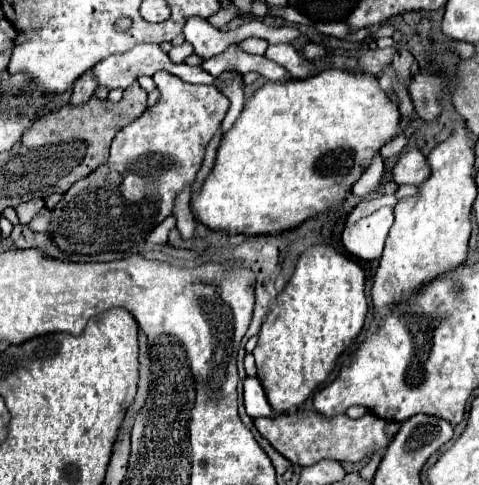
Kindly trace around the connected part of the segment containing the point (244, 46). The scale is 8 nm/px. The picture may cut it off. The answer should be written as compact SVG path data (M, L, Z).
M250 37L238 43L240 51L246 51L250 55L264 55L264 51L268 49L268 41L266 39L258 39L258 37Z

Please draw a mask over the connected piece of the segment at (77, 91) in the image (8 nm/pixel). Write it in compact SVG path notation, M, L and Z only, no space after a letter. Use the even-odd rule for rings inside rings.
M86 71L80 79L76 79L74 91L72 91L72 97L70 97L70 103L76 105L76 107L80 107L82 103L86 103L94 95L94 89L96 89L96 81L92 79L92 73Z

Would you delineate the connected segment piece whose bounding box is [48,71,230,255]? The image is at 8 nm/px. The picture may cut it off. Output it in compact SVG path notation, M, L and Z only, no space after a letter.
M158 71L154 81L160 91L158 103L144 111L140 119L116 133L108 161L82 181L74 183L54 209L54 219L48 233L54 237L62 251L82 255L96 255L104 251L126 253L132 245L144 241L148 233L172 213L176 195L196 181L204 161L204 151L218 131L230 101L214 85L192 85L168 71Z

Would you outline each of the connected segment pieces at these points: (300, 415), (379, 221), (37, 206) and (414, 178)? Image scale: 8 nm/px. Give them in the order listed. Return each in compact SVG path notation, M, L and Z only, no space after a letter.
M294 411L294 413L282 413L276 417L256 417L254 425L258 433L270 441L270 445L280 451L288 461L296 465L312 465L322 459L334 459L334 461L346 461L346 463L360 463L368 461L372 453L384 451L390 435L386 433L388 421L368 413L362 419L350 419L346 415L338 417L322 417L314 411Z
M382 207L354 225L348 225L342 233L342 243L358 259L380 259L392 223L394 211L390 207Z
M32 199L32 201L28 201L28 203L18 205L18 207L16 207L16 213L18 213L18 217L20 217L20 223L22 223L22 225L28 225L42 207L44 207L44 199Z
M412 149L406 155L402 155L392 173L398 185L416 185L416 187L430 177L426 157L418 149Z

